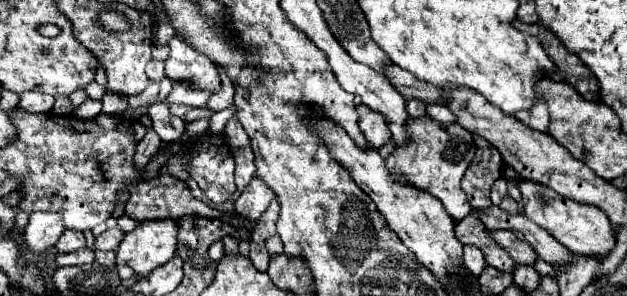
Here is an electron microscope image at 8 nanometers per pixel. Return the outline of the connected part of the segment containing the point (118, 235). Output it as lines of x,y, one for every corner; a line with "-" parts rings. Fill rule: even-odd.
111,228
111,230
105,230
103,234
99,234
95,238
95,250
117,250
119,242
123,240
125,232
121,228

